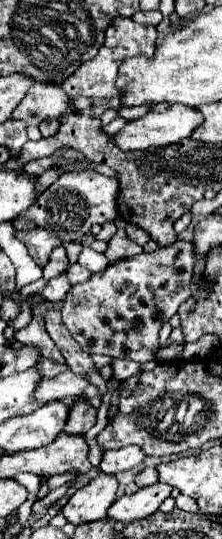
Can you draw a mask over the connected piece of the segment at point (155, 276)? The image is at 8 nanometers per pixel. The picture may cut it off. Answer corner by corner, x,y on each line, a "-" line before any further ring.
176,240
156,252
142,252
108,264
104,272
68,290
62,320
88,354
106,354
136,362
154,360
160,350
158,334
162,324
200,288
194,276
194,264
198,260
192,240

